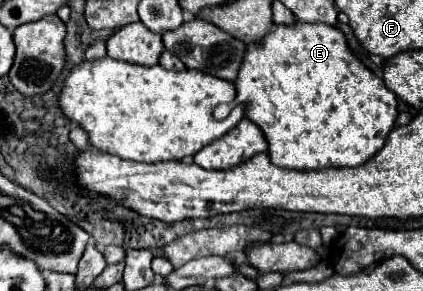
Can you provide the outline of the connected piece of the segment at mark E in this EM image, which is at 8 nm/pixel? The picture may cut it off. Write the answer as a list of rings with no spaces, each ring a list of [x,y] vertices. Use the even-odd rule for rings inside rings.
[[[273,24],[263,40],[245,46],[245,56],[235,80],[237,104],[245,106],[245,116],[233,130],[219,140],[207,144],[195,154],[195,164],[207,170],[225,170],[245,162],[247,158],[267,152],[271,162],[281,168],[293,170],[321,170],[329,166],[359,166],[377,154],[389,130],[395,126],[397,100],[385,88],[383,80],[367,70],[349,50],[345,36],[339,28],[317,24]]]

